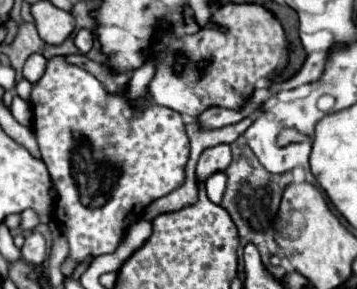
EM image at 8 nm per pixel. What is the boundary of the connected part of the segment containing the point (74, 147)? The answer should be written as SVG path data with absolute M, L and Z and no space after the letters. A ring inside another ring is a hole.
M159 22L153 44L145 50L145 64L131 70L129 84L121 94L103 90L103 84L87 70L69 64L65 56L53 56L47 64L43 78L33 84L33 130L43 154L43 162L57 186L57 202L53 220L67 226L69 256L77 262L89 256L101 256L113 252L123 240L127 228L141 216L141 212L155 200L167 196L185 182L185 164L189 160L189 138L185 134L185 122L179 112L155 104L147 96L147 84L155 74L155 66L165 54L175 34L173 24Z

